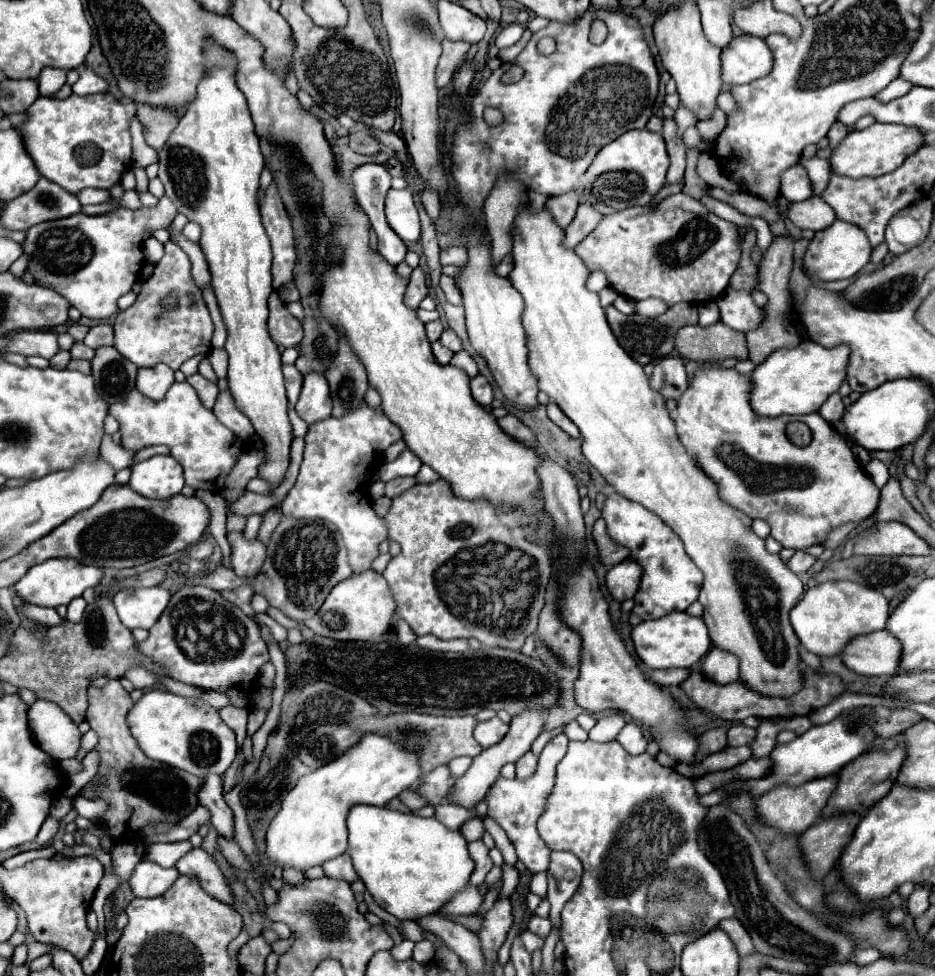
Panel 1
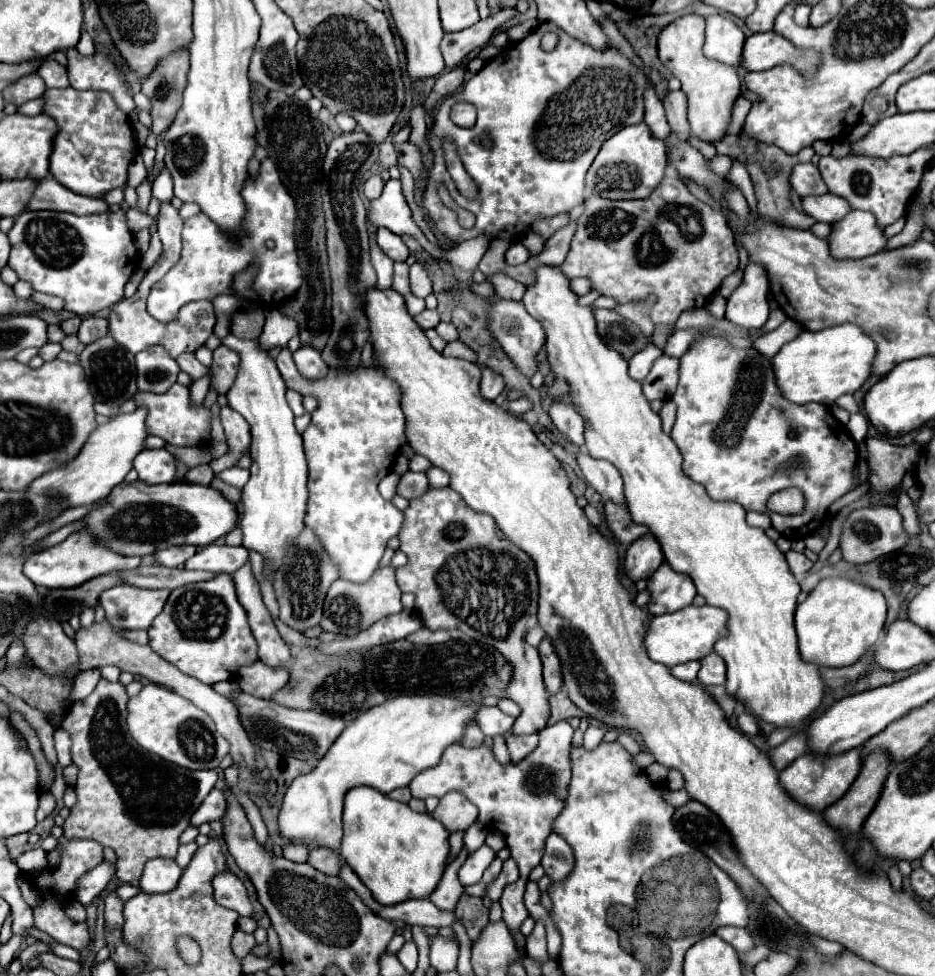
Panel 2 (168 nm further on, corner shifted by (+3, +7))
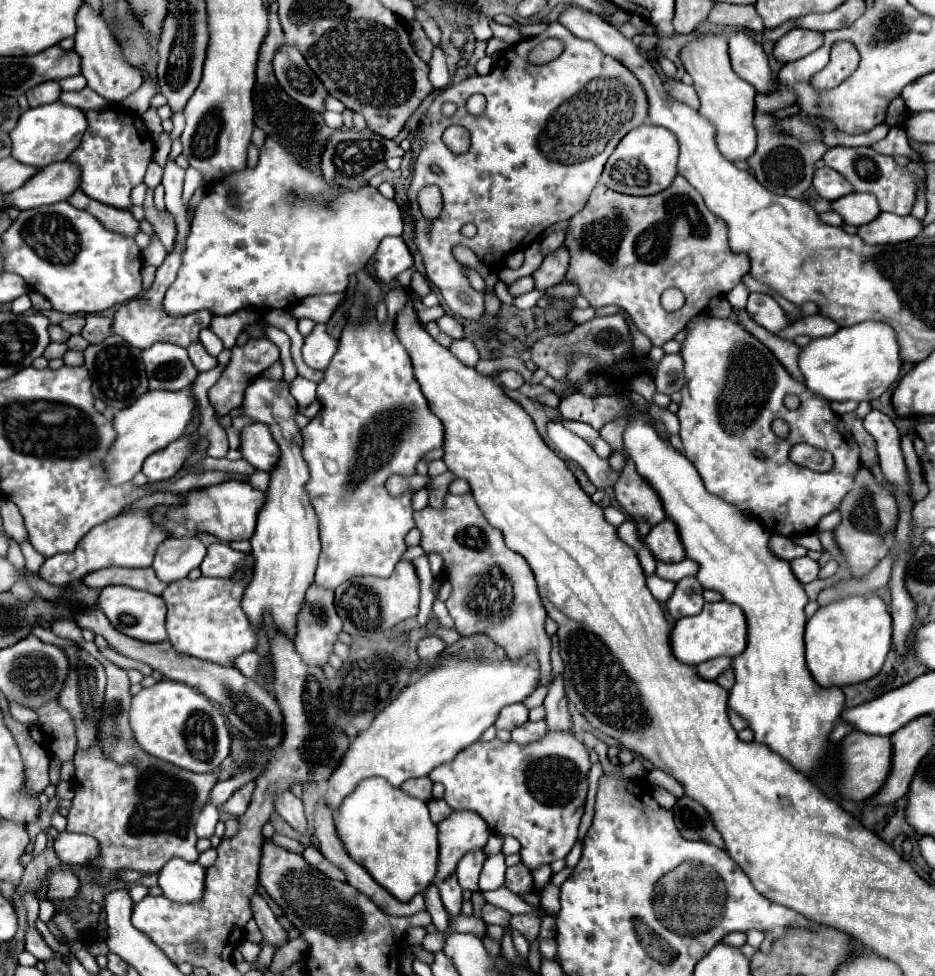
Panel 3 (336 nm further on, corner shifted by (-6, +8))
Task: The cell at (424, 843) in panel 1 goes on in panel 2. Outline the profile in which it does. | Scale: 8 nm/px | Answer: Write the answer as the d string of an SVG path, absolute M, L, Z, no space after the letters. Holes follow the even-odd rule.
M359 785L345 795L341 857L365 881L381 905L429 897L447 867L449 833L427 813L415 813L407 803Z

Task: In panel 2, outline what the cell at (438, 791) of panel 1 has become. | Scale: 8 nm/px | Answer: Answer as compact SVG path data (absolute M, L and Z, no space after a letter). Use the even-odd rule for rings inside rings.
M567 721L545 727L543 731L539 731L537 749L519 763L507 765L499 763L491 747L485 743L479 747L451 745L443 753L439 765L421 771L409 783L409 789L417 799L425 799L429 795L441 799L445 793L451 791L459 791L461 795L465 795L473 805L477 805L479 821L503 835L511 857L517 861L519 875L527 879L531 869L541 863L545 841L549 833L553 833L553 821L563 811L569 795L571 737L573 729Z

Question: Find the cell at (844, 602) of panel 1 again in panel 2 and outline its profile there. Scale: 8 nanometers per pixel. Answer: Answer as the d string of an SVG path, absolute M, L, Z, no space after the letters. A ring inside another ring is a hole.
M827 577L801 605L797 605L795 629L799 637L799 653L805 657L805 663L819 667L849 667L875 645L883 631L885 617L887 605L879 591L843 577Z

